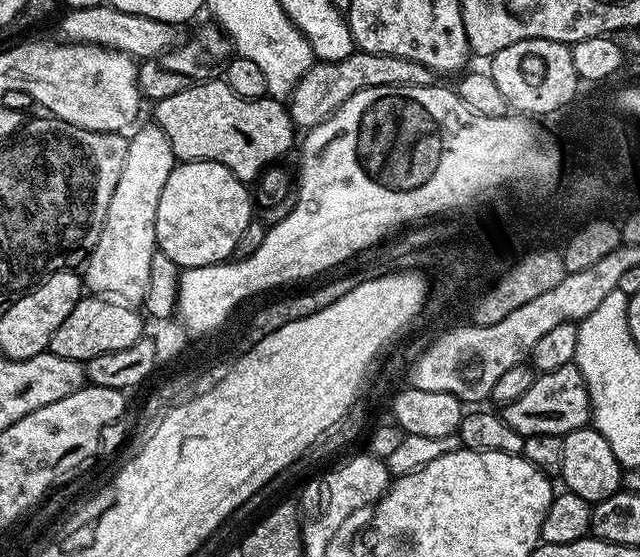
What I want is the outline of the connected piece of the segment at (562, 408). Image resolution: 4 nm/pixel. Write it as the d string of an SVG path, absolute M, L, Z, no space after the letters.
M575 362L562 365L562 369L545 371L533 378L530 389L518 397L518 401L505 403L502 417L510 429L519 435L559 435L570 434L574 429L589 426L592 417L592 406L586 389L586 381L577 369Z

